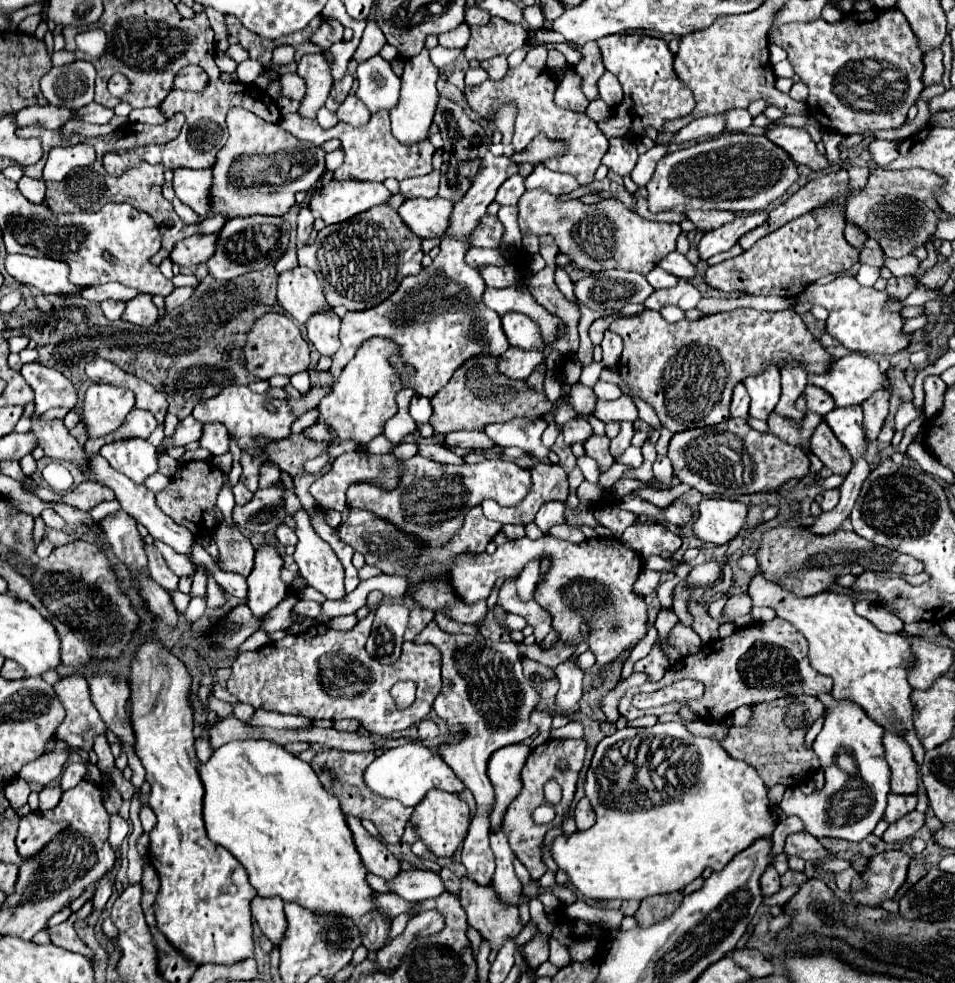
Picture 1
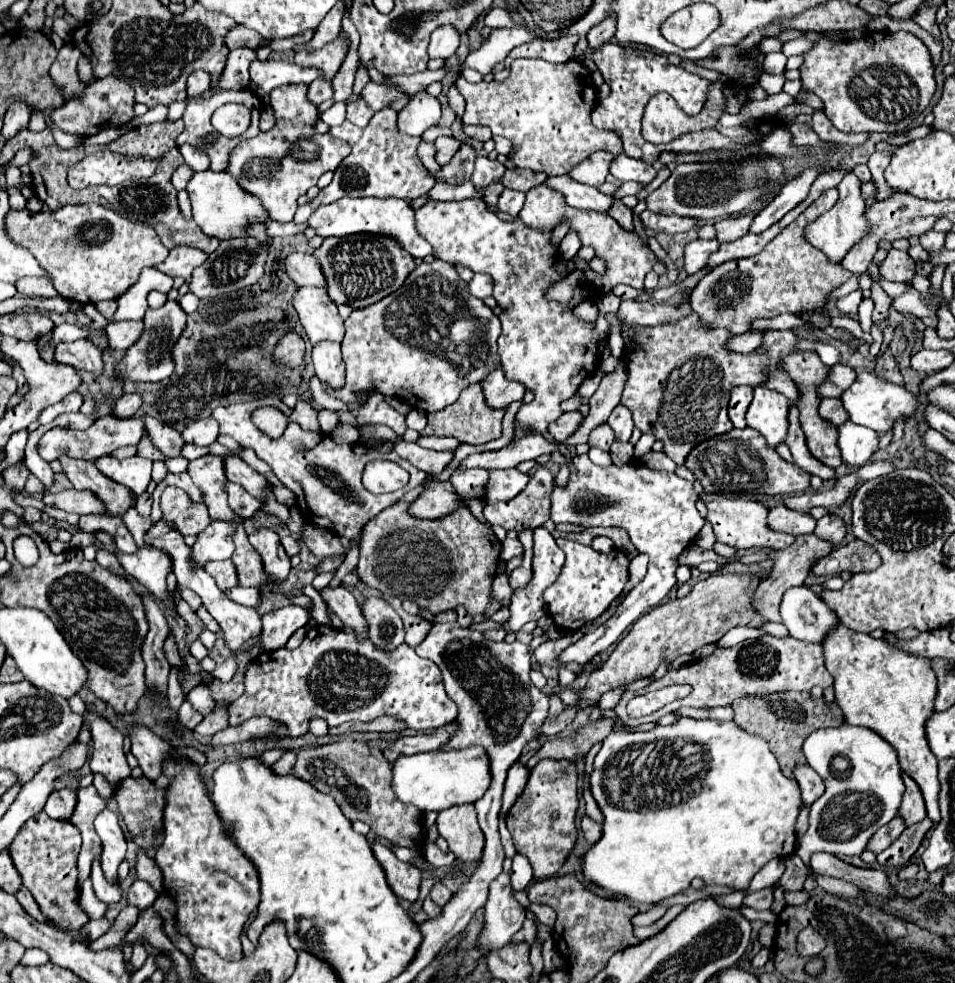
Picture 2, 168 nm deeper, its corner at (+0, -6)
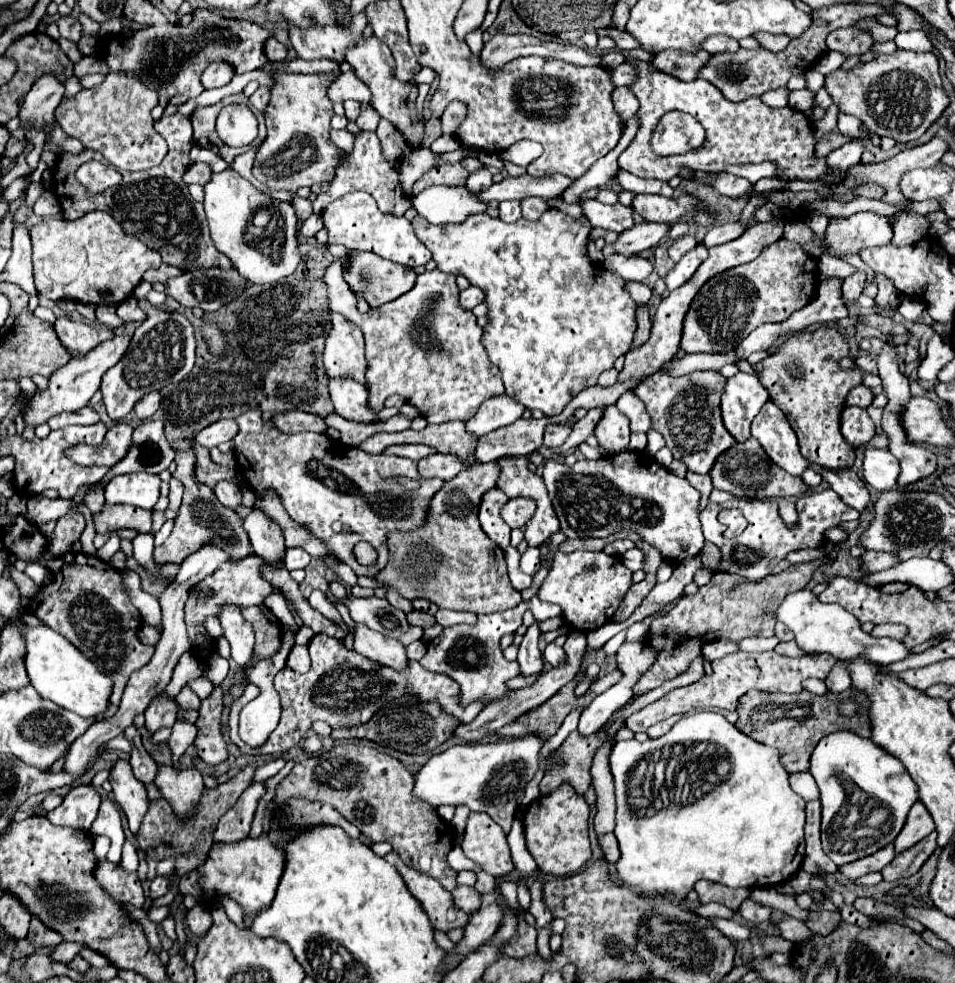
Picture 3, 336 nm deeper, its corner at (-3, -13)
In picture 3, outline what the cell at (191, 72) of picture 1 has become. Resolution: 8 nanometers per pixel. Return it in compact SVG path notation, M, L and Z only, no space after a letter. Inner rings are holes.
M215 61L215 63L209 63L201 75L201 81L203 81L203 87L205 89L213 89L213 87L223 87L227 85L235 75L235 69L225 63L225 61Z

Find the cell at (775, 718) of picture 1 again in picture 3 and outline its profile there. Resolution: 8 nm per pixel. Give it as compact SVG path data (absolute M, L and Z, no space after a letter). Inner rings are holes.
M753 689L745 693L739 699L739 719L735 727L749 735L751 739L775 747L781 753L781 761L789 773L801 773L809 771L809 757L821 741L821 737L833 733L833 731L853 731L861 737L871 737L871 723L867 713L861 713L859 717L841 717L837 713L837 705L841 701L841 695L835 693L825 693L825 695L811 695L809 691L801 691L795 695L783 695L783 693L765 693L759 689Z

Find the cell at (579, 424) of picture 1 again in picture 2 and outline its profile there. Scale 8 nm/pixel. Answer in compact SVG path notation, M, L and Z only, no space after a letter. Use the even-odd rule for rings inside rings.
M578 410L566 412L556 422L552 422L548 426L548 430L552 432L552 436L558 442L566 442L566 438L570 438L570 434L574 434L574 430L578 430L578 424L582 424L582 420L584 420L584 416Z

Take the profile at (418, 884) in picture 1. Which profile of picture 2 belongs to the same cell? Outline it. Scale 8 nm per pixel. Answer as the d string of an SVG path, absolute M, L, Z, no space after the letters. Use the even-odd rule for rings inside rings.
M440 882L430 888L430 898L432 898L434 904L438 904L438 906L444 906L444 904L450 900L450 896L452 896L452 892L450 892L446 886L442 886Z

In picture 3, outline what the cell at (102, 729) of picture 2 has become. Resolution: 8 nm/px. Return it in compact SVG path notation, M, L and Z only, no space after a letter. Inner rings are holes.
M117 761L117 765L111 771L109 781L113 785L115 801L121 805L121 809L127 815L131 833L137 835L139 827L141 827L141 821L147 813L147 805L149 805L145 785L135 779L135 775L131 771L131 765L127 761Z

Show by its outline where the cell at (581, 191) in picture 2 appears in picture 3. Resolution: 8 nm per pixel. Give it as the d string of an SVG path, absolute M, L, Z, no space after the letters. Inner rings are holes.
M587 199L581 205L583 205L583 213L587 215L587 219L591 221L593 227L601 227L601 229L613 231L613 233L623 233L625 229L631 229L635 225L633 209L625 207L621 203L603 205L599 201Z

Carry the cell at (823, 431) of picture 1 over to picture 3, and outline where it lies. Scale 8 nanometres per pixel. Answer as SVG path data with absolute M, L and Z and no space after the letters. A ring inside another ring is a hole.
M823 325L817 331L801 331L801 333L795 333L793 337L787 337L775 353L771 353L767 359L753 365L753 369L759 373L761 385L769 391L771 401L787 415L795 435L799 437L801 455L805 459L809 459L811 463L817 463L827 469L849 469L849 467L853 467L853 461L855 461L855 447L849 445L845 441L845 437L841 435L839 419L841 419L841 409L847 407L845 397L849 395L849 389L863 383L865 371L859 367L841 369L839 361L843 357L849 357L849 343L847 343L845 335L835 327Z

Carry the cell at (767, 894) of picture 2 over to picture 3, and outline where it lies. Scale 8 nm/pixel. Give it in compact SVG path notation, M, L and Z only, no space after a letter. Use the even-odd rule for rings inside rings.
M745 899L745 901L741 903L741 907L739 907L739 915L741 915L745 921L749 921L751 925L759 925L759 923L763 923L763 921L769 919L771 909L765 907L765 905L759 905L759 903L751 901L751 899Z

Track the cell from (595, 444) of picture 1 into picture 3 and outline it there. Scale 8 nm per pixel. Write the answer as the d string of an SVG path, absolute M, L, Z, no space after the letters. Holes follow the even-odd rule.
M609 405L603 409L601 421L597 423L595 437L601 447L605 447L611 455L621 453L629 447L629 419L621 415L621 411L615 405Z

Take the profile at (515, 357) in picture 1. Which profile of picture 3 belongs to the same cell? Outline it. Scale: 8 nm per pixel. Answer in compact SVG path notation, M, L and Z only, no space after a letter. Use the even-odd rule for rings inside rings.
M509 395L491 397L479 407L479 411L469 421L465 421L465 427L475 439L479 439L481 435L487 435L499 427L511 425L513 421L517 421L517 417L523 415L523 411L525 407Z

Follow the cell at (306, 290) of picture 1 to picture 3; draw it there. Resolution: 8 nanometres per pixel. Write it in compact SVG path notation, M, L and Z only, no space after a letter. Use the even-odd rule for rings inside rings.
M331 313L333 329L327 337L323 363L327 367L329 377L351 377L353 381L365 385L365 341L363 333L357 325L341 317L339 313Z

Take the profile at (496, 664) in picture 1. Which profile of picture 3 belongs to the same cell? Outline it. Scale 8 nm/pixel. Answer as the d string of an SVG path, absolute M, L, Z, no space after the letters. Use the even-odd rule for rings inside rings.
M531 597L527 601L521 601L517 607L501 613L489 613L489 615L479 615L473 625L453 625L445 627L437 639L429 641L427 653L419 661L427 671L433 673L445 673L453 677L461 685L461 703L469 705L477 699L487 699L495 701L503 697L509 689L505 685L507 679L517 677L519 665L513 661L509 663L503 657L503 651L499 647L499 639L505 633L517 631L517 627L523 624L523 613L531 609L535 611L535 619L549 619L549 617L561 617L561 609L551 603L543 603L539 597Z

